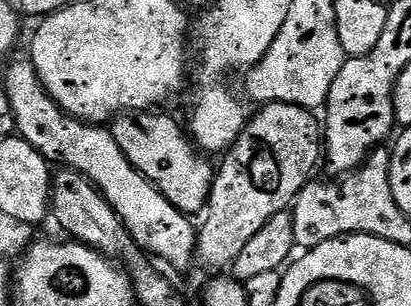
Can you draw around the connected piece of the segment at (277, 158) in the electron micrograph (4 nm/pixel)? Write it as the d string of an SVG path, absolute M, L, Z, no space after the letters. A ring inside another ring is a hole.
M271 101L260 106L257 114L248 118L236 144L224 154L225 162L219 165L213 178L213 190L209 192L209 204L204 210L205 222L200 222L197 234L196 260L205 269L228 270L239 259L239 253L251 239L255 239L269 219L286 212L296 201L303 187L314 180L317 160L323 157L323 125L318 114L291 103Z

